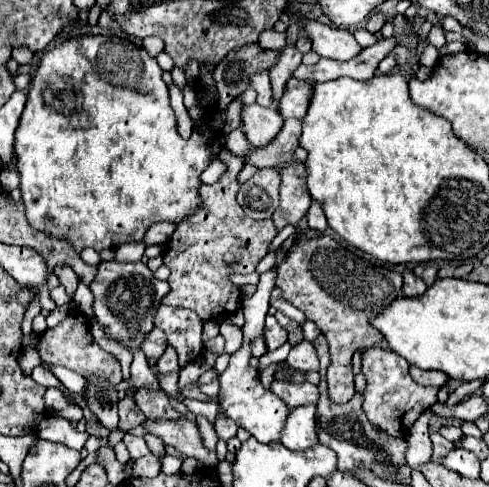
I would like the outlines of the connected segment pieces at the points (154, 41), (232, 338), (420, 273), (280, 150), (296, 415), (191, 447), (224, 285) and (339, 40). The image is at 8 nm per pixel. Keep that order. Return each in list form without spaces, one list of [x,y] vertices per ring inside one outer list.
[[[144,38],[142,40],[142,46],[146,48],[146,52],[150,54],[150,56],[158,56],[162,50],[164,50],[164,42],[160,40],[160,38]]]
[[[224,320],[224,322],[220,324],[220,334],[222,334],[224,340],[226,340],[224,352],[232,356],[232,352],[236,352],[236,350],[242,346],[242,340],[244,340],[242,330],[240,330],[238,326],[234,326],[230,320]]]
[[[422,262],[422,264],[416,264],[416,268],[414,268],[414,274],[418,278],[422,278],[426,282],[426,286],[434,284],[436,272],[438,272],[438,264],[436,262]]]
[[[286,120],[282,124],[282,130],[276,134],[276,138],[262,146],[262,148],[256,148],[252,146],[248,156],[244,158],[246,164],[252,164],[256,168],[274,168],[276,164],[284,164],[292,158],[294,150],[298,148],[298,134],[300,134],[300,120]]]
[[[298,406],[290,410],[282,428],[280,444],[284,444],[290,450],[308,450],[318,444],[316,406]]]
[[[186,418],[170,420],[170,422],[146,420],[144,428],[148,428],[150,434],[162,438],[166,446],[174,446],[176,450],[180,450],[184,456],[192,456],[208,468],[218,466],[218,456],[214,450],[208,450],[202,444],[202,436],[198,432],[196,422],[186,420]]]
[[[222,148],[218,158],[226,164],[226,172],[214,184],[200,184],[200,208],[184,218],[164,250],[164,264],[170,268],[170,292],[162,298],[162,304],[182,306],[194,310],[202,320],[230,316],[238,310],[240,288],[228,280],[232,272],[250,274],[256,264],[266,256],[268,244],[274,240],[276,230],[272,220],[250,220],[236,202],[238,172],[242,170],[242,158]]]
[[[300,18],[304,22],[306,34],[312,38],[314,46],[312,50],[320,54],[322,58],[332,58],[332,60],[350,60],[356,54],[362,52],[362,46],[356,42],[356,38],[342,28],[330,28],[320,22],[312,22],[308,18]]]

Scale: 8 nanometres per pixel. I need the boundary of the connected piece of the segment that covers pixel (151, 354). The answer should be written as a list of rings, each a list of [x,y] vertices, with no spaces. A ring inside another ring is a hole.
[[[154,328],[142,342],[142,352],[146,354],[146,358],[160,358],[162,352],[166,350],[166,334],[162,334],[160,328]]]

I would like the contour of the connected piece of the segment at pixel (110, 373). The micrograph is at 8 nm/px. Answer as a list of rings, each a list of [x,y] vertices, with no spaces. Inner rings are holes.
[[[79,312],[69,314],[52,330],[46,330],[40,336],[40,358],[51,364],[64,366],[68,370],[78,372],[84,378],[100,378],[100,380],[108,380],[110,384],[120,384],[122,382],[122,372],[120,372],[120,362],[116,356],[104,352],[92,338],[92,334],[84,318]]]

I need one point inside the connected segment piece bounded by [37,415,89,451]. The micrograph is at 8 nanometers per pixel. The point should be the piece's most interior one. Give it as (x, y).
(56, 429)

